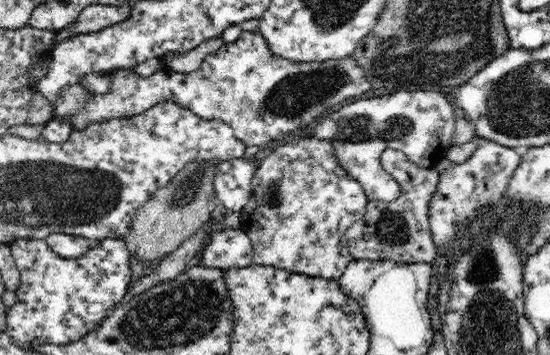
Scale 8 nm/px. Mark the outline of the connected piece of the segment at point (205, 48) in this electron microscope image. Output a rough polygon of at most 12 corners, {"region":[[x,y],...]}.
{"region":[[221,36],[208,38],[185,54],[170,52],[160,59],[180,73],[200,69],[220,49]]}

